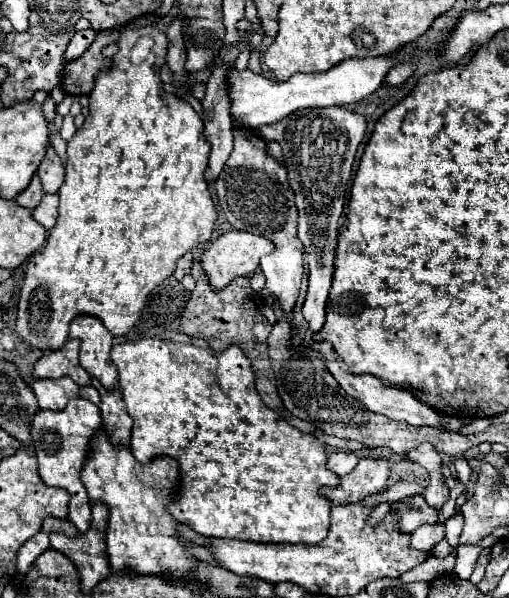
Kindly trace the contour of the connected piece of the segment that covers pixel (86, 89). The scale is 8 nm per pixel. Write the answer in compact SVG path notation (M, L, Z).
M103 30L97 34L95 42L89 46L89 50L79 58L67 64L65 68L65 78L63 78L63 86L65 92L71 96L81 96L81 94L89 94L95 86L95 78L99 76L99 72L111 68L111 60L103 58L101 48L105 44L117 42L119 38L119 30Z

